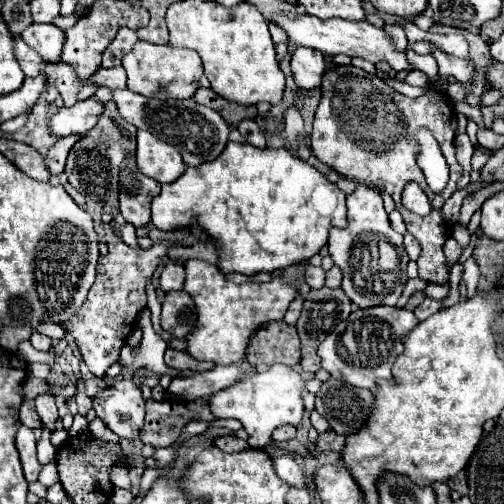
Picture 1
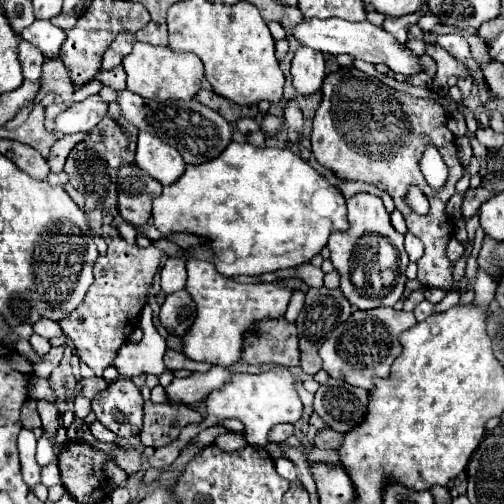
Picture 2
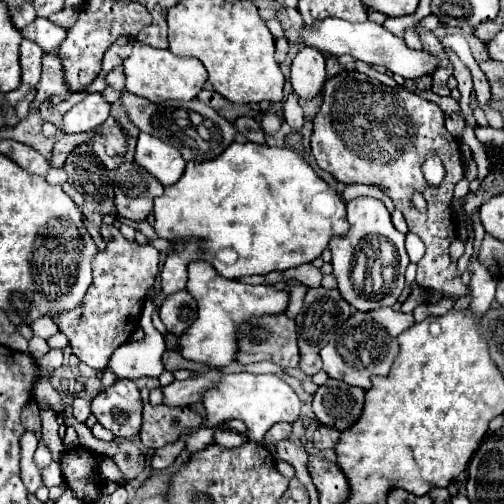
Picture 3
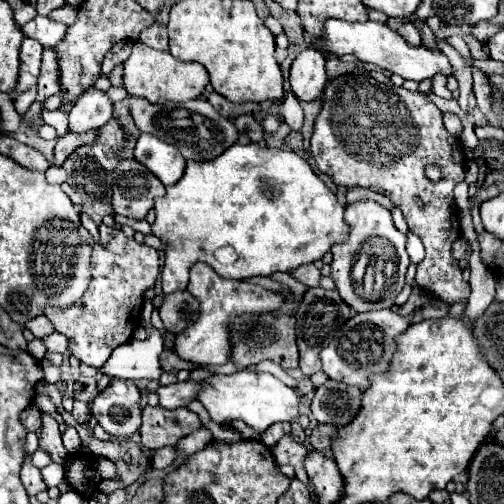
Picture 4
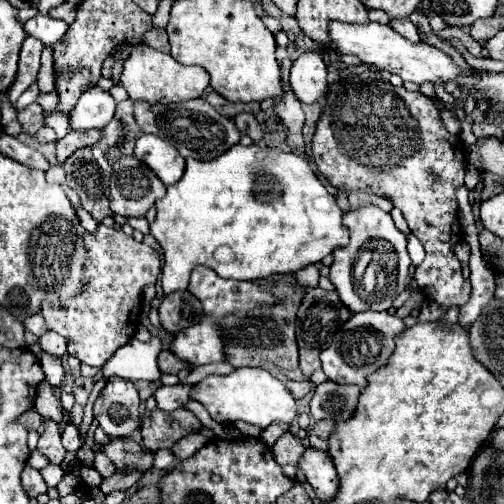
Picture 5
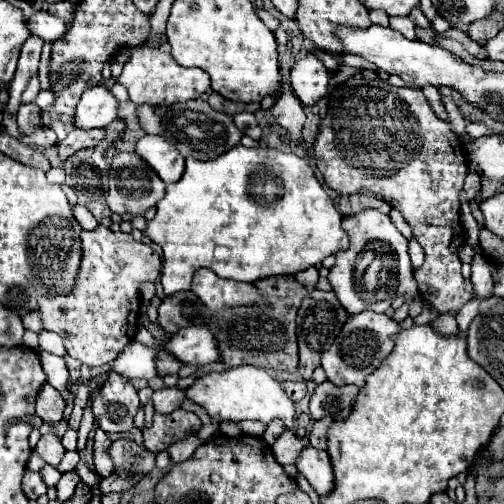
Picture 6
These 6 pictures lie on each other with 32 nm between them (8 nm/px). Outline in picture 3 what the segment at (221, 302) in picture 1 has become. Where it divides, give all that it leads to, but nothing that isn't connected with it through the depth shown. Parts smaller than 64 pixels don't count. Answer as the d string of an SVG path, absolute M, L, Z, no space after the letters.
M194 260L188 264L186 290L198 302L196 322L180 336L180 354L192 362L204 362L208 366L228 366L238 356L238 330L254 316L286 312L290 292L274 286L252 286L236 280L222 278L212 264Z

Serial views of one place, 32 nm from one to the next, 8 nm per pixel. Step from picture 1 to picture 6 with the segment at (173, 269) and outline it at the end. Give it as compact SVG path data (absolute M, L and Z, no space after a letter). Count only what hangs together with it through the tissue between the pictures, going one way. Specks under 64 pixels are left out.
M242 144L210 162L186 158L184 176L166 186L166 196L158 202L158 212L154 220L148 222L146 236L160 244L164 252L162 286L166 296L190 290L192 274L202 266L214 270L220 278L256 282L268 276L296 274L348 248L348 234L342 230L342 214L316 180L306 158L266 146L244 148Z

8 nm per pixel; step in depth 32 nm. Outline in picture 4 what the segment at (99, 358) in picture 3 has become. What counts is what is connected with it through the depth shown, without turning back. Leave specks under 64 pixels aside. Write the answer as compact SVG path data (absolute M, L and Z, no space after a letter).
M106 224L100 226L100 242L92 240L92 246L92 282L88 290L72 308L46 310L46 316L54 324L56 332L68 338L72 356L92 368L102 368L112 350L126 344L132 338L134 328L138 328L144 294L154 286L160 274L160 256L154 248L126 238L120 228L110 228Z

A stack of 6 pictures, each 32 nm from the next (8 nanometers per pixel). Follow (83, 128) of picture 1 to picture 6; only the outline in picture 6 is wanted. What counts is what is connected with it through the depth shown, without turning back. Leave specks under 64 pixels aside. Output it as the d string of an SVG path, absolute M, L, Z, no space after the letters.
M94 86L88 88L74 114L74 128L106 128L118 114L118 102L116 98L104 88L104 86Z

